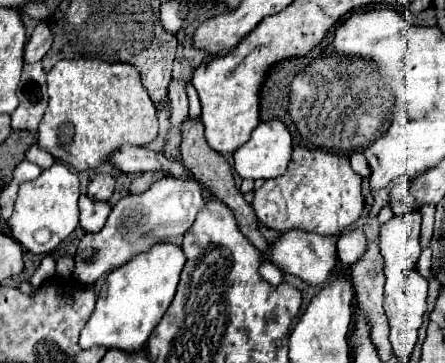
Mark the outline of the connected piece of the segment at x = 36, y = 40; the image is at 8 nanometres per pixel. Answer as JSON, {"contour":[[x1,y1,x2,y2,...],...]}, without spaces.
{"contour":[[41,22,33,34,29,36,27,44,25,44,25,52,23,52,23,60,27,64,33,64,33,62,39,62,51,48,53,44,53,34,49,30,49,26,45,22]]}

